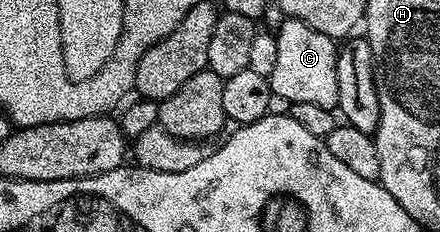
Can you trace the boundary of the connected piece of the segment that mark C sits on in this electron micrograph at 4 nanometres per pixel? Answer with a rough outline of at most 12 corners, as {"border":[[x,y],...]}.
{"border":[[283,18],[271,92],[334,111],[339,44]]}

